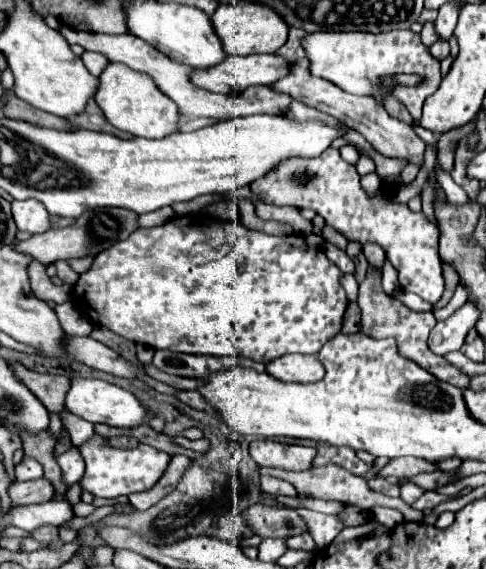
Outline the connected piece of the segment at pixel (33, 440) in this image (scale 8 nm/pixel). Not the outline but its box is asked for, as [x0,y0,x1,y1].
[19,432,69,496]

